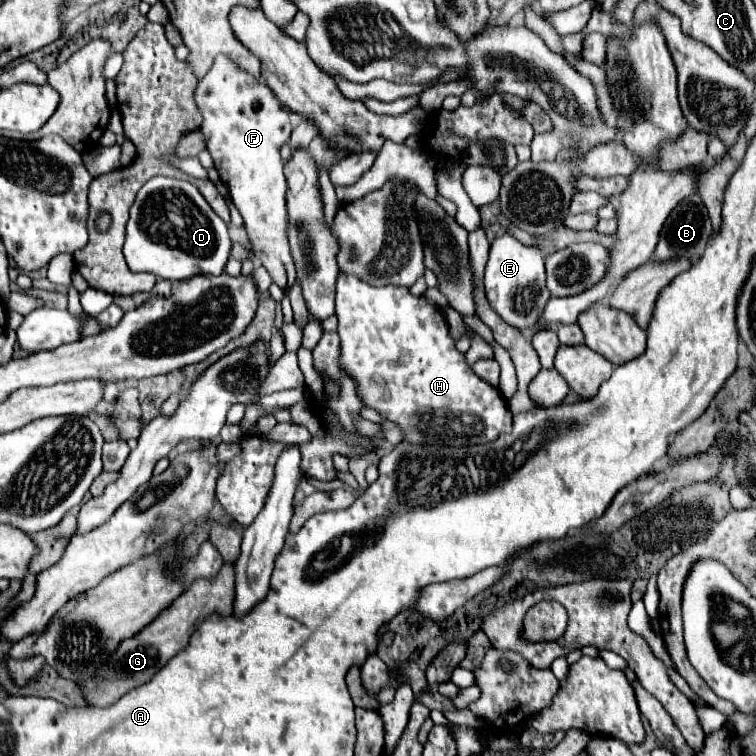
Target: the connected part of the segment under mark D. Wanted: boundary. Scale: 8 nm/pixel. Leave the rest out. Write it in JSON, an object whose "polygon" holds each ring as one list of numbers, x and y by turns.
{"polygon":[[155,176,139,192,131,206,123,256,133,272,149,272,171,282,197,274,221,274,231,252,227,224,211,210,201,192,177,178]]}

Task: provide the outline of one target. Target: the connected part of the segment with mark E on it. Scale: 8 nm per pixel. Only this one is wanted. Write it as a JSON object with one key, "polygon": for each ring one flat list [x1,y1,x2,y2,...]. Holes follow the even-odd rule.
{"polygon":[[511,234,497,238,491,244,489,262,485,268,485,292,491,308,507,324,515,324,515,328,519,330,535,326,551,296,545,286,545,258,541,250,517,242],[517,294,521,294,521,302,517,302]]}

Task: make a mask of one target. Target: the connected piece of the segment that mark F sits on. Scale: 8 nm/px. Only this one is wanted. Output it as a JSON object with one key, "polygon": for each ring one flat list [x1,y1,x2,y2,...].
{"polygon":[[217,56,211,70,197,84,197,106,203,114,201,132,213,156,221,182,229,188,231,200,243,216,255,258,271,274,273,282,285,292,295,282,295,266,287,244,285,176,279,148,291,136,287,110,267,84,259,84,227,56]]}

